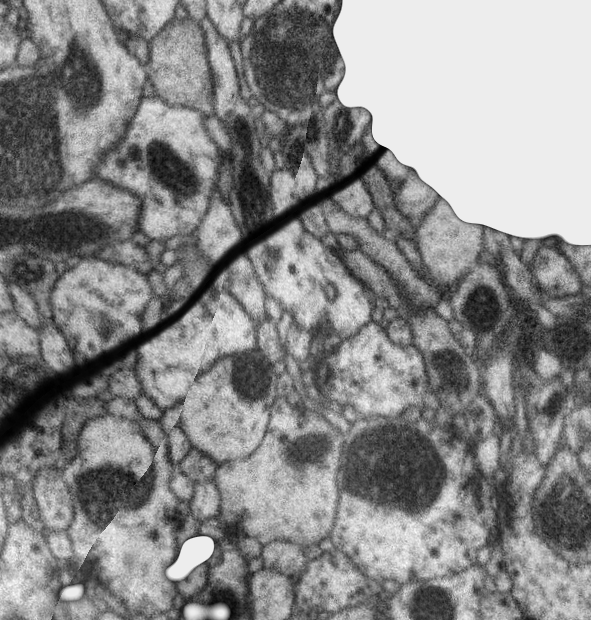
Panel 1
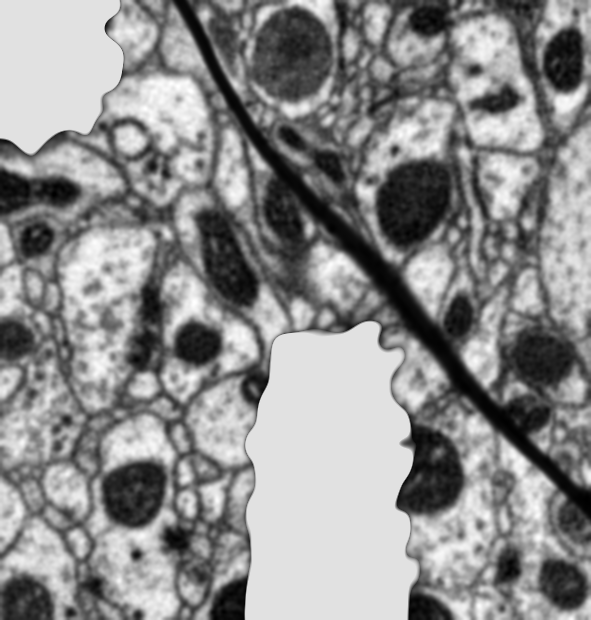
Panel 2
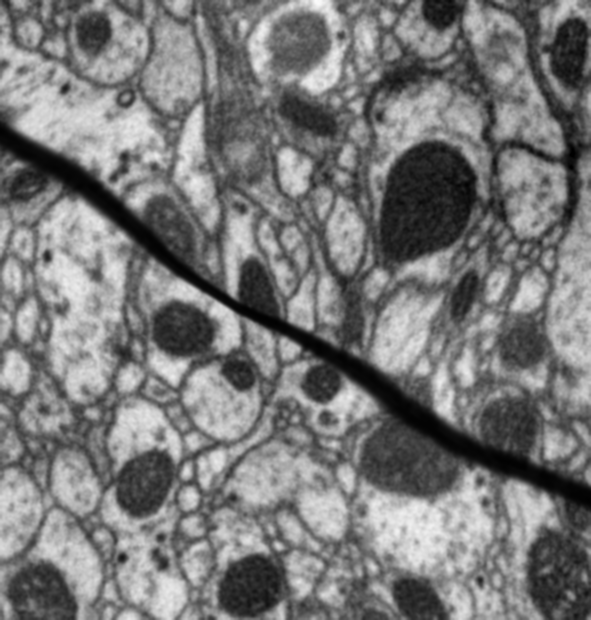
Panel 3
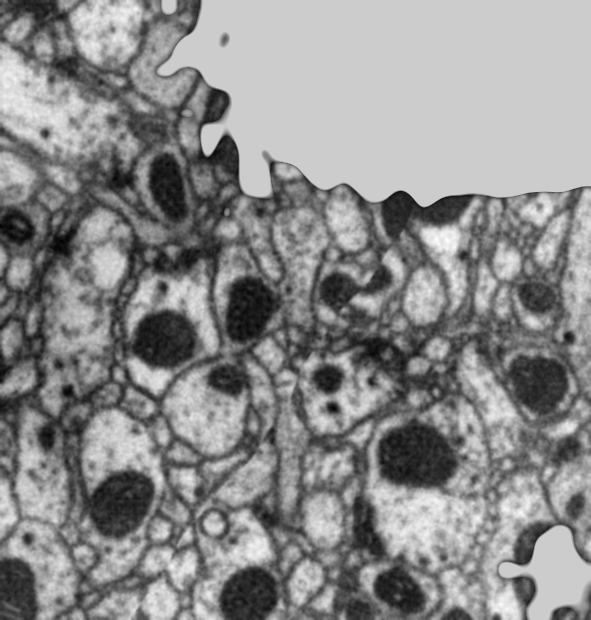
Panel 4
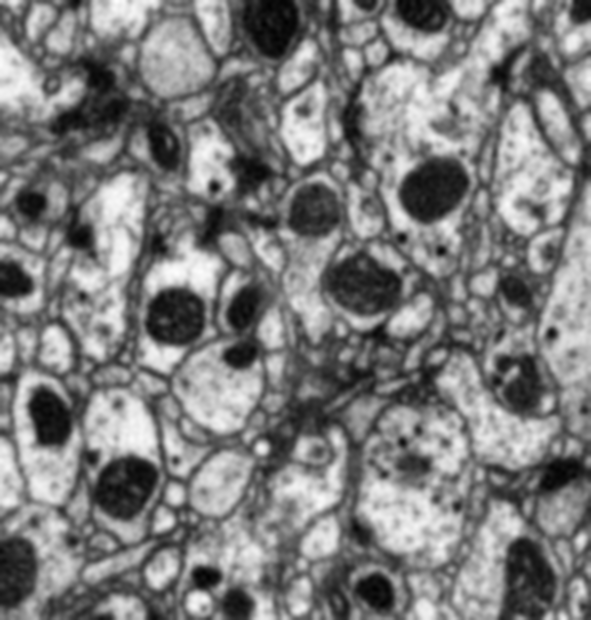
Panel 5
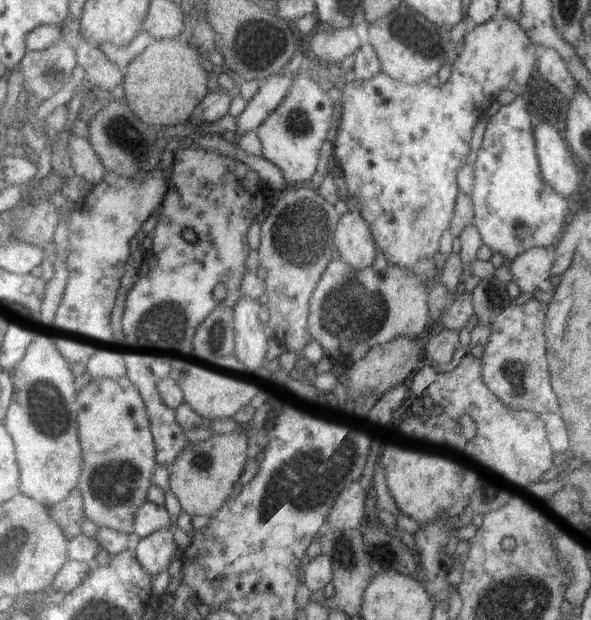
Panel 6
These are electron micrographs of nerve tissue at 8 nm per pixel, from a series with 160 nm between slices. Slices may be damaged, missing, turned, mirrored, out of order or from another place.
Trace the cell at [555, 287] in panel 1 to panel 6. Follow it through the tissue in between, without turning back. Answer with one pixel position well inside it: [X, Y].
[530, 271]

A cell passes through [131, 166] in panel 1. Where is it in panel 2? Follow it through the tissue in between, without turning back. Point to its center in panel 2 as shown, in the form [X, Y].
[171, 105]

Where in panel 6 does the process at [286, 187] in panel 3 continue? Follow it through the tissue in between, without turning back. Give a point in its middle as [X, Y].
[292, 137]

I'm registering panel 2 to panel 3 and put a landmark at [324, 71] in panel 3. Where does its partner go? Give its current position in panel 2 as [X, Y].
[316, 83]

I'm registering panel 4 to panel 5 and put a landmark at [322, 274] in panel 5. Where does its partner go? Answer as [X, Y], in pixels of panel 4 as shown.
[313, 286]

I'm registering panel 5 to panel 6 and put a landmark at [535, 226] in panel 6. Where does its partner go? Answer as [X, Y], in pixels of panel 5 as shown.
[551, 205]

